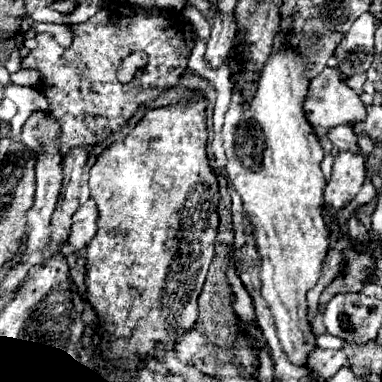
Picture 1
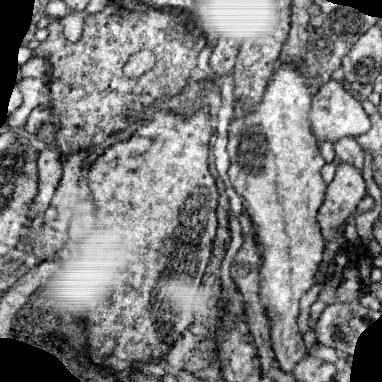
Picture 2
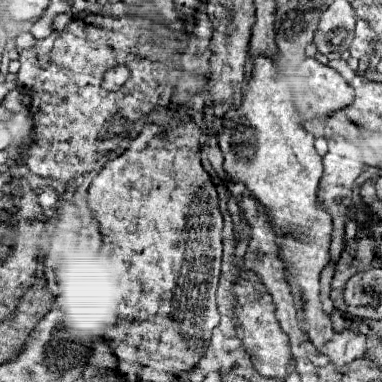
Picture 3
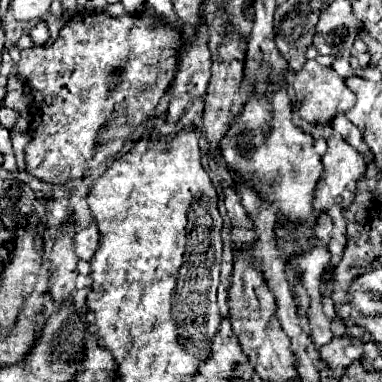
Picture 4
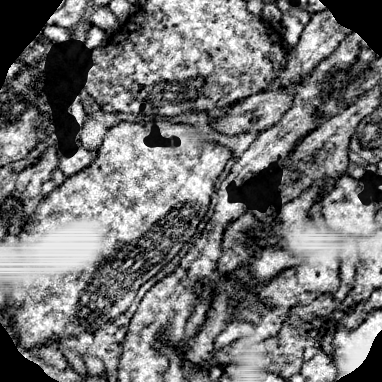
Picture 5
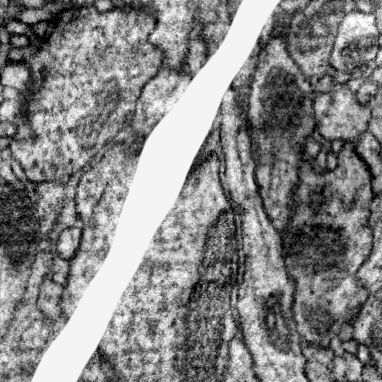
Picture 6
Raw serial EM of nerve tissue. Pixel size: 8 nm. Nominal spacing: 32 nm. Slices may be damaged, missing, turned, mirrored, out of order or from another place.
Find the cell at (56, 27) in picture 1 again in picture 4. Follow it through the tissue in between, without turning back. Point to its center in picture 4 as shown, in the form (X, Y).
(55, 23)

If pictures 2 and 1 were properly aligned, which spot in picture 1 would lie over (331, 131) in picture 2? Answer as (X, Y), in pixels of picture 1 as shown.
(328, 123)

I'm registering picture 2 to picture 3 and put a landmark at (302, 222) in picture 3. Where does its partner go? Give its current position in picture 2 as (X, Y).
(294, 243)

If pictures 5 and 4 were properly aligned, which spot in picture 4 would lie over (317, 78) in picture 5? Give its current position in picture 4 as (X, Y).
(211, 23)

